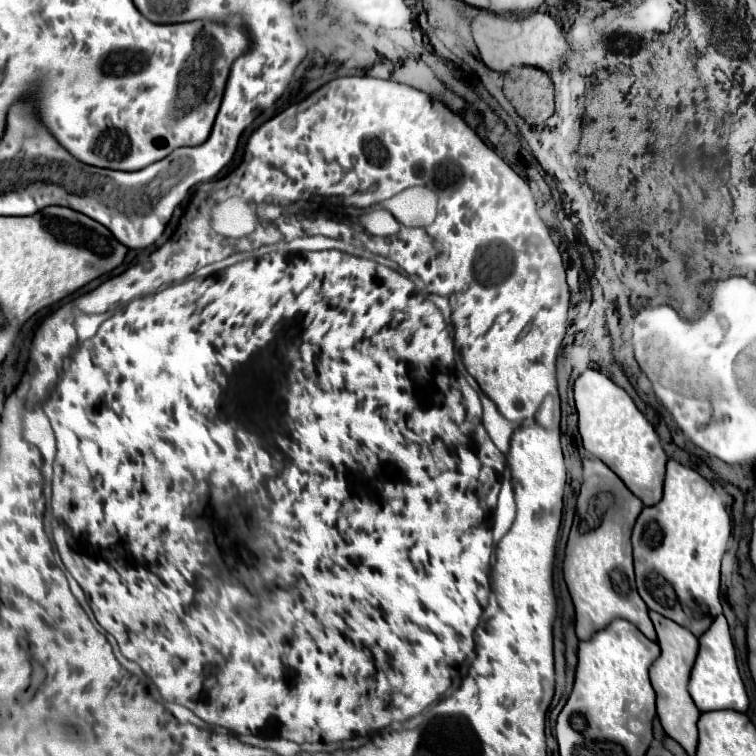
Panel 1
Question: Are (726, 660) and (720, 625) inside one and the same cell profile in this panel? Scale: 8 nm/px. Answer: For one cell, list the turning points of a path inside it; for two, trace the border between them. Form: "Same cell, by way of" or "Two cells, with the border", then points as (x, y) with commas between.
Same cell, by way of (723, 643)

